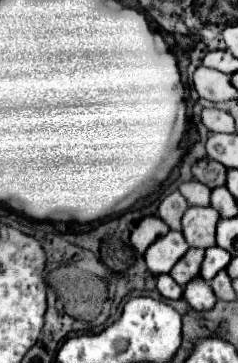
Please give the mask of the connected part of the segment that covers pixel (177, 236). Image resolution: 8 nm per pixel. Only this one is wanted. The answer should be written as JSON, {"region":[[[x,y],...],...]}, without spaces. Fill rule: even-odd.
{"region":[[[170,230],[168,234],[164,234],[162,238],[158,238],[158,242],[152,242],[150,248],[146,250],[144,258],[148,264],[148,270],[158,276],[158,274],[168,274],[172,270],[172,266],[184,256],[184,252],[188,250],[188,242],[182,238],[182,232],[178,230]]]}

